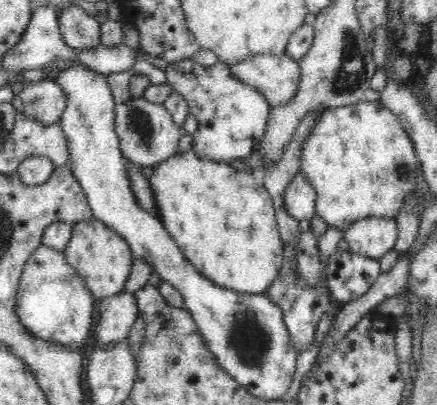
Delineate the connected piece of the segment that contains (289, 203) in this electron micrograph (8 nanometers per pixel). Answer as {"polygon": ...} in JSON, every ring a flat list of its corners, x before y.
{"polygon":[[297,173,287,189,284,189,283,201,286,214,302,222,309,221,315,215,316,191,307,183,302,173]]}

